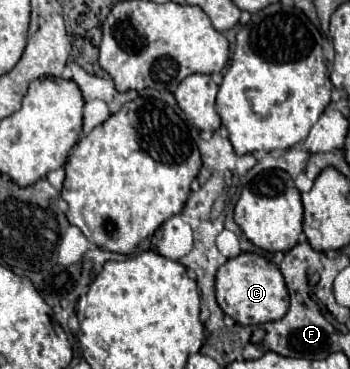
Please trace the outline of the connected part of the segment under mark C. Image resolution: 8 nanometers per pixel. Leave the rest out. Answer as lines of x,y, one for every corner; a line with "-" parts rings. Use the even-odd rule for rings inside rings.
240,253
228,259
216,273
216,301
226,315
230,315
240,325
260,325
268,321
278,321
286,315
290,307
288,289
280,269
266,257
258,253

